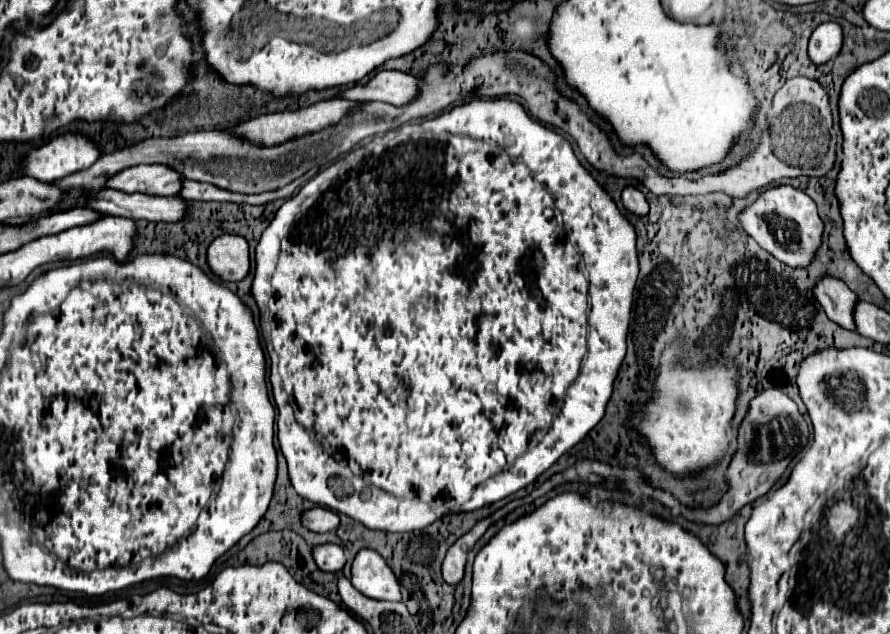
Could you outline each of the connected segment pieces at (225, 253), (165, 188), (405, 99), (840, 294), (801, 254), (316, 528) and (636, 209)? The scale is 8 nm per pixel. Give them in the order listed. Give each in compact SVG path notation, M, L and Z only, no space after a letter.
M219 236L207 250L207 262L221 280L239 282L249 274L251 268L249 244L243 236Z
M133 166L113 174L105 188L119 190L125 194L143 192L153 196L175 196L181 190L181 176L171 172L169 166Z
M399 70L377 72L367 86L353 86L341 94L341 98L355 98L357 102L387 102L393 106L411 104L419 96L419 80Z
M823 278L815 286L815 298L819 298L819 304L823 306L827 318L831 322L839 324L841 328L845 328L849 332L857 330L853 312L855 312L859 298L855 292L851 292L847 288L845 282L841 282L837 278Z
M777 186L765 190L765 194L761 194L751 208L741 212L739 220L745 232L763 250L767 250L769 254L773 254L777 260L791 268L807 268L823 242L823 220L817 214L815 202L805 192L795 190L793 186Z
M313 508L303 514L303 526L309 528L311 532L331 532L337 530L339 524L341 524L339 514L327 508Z
M633 186L625 188L621 200L623 200L625 208L627 208L629 212L633 212L635 216L647 216L647 212L649 212L649 204L647 204L645 196L643 196L637 188L633 188Z

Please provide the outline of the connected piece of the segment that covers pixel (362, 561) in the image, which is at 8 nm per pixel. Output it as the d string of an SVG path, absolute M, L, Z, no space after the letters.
M361 550L351 568L351 584L367 598L401 602L401 590L387 562L373 550Z

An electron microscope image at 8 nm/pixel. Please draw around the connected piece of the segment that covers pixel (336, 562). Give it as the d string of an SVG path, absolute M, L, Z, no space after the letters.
M323 544L313 550L313 558L317 566L325 572L341 572L345 566L343 548L337 544Z

